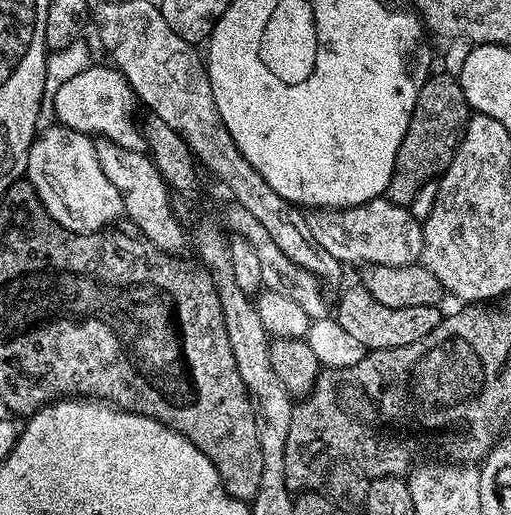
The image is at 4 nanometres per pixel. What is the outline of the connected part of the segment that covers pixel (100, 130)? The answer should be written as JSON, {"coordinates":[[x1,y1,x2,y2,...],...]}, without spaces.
{"coordinates":[[88,65,86,70,77,72,77,76,65,80,57,88,53,118,60,126,67,126,88,136,98,136,115,142,123,149,140,150,145,146,143,131,131,117,135,114,137,99,131,86,118,70,108,66]]}

